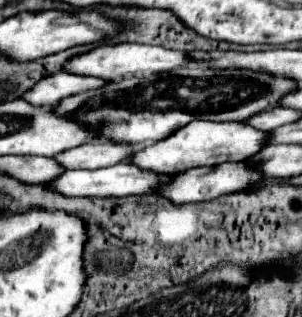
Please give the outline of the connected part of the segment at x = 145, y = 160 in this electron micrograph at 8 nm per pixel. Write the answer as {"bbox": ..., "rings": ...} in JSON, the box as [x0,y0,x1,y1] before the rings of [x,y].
{"bbox":[132,121,270,173],"rings":[[[194,121],[176,133],[172,133],[168,139],[146,147],[138,151],[132,157],[132,163],[136,163],[142,169],[152,169],[158,173],[182,173],[182,169],[202,167],[202,165],[218,165],[226,161],[246,161],[254,157],[254,153],[262,151],[268,145],[270,135],[264,131],[258,131],[244,123],[214,123],[214,121]]]}

